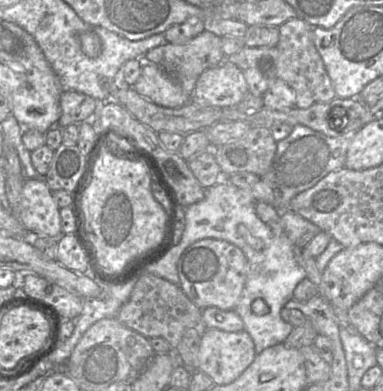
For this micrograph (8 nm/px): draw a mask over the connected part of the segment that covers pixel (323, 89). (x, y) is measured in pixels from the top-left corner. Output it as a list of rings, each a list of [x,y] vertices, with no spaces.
[[[292,18],[279,27],[279,41],[270,48],[244,47],[226,59],[242,70],[248,93],[262,96],[275,80],[284,81],[296,97],[296,109],[306,109],[315,103],[326,103],[336,98],[331,79],[315,46],[314,26]]]

